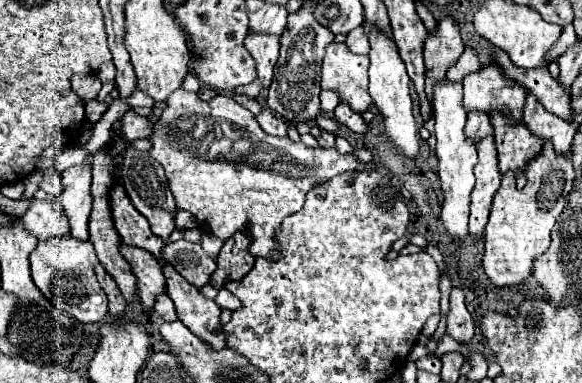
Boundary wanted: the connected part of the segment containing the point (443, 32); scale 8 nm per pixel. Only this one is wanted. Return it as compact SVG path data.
M451 16L437 22L437 30L425 40L425 66L427 66L427 98L431 98L431 88L435 80L445 80L447 68L465 50L459 36L459 26Z

